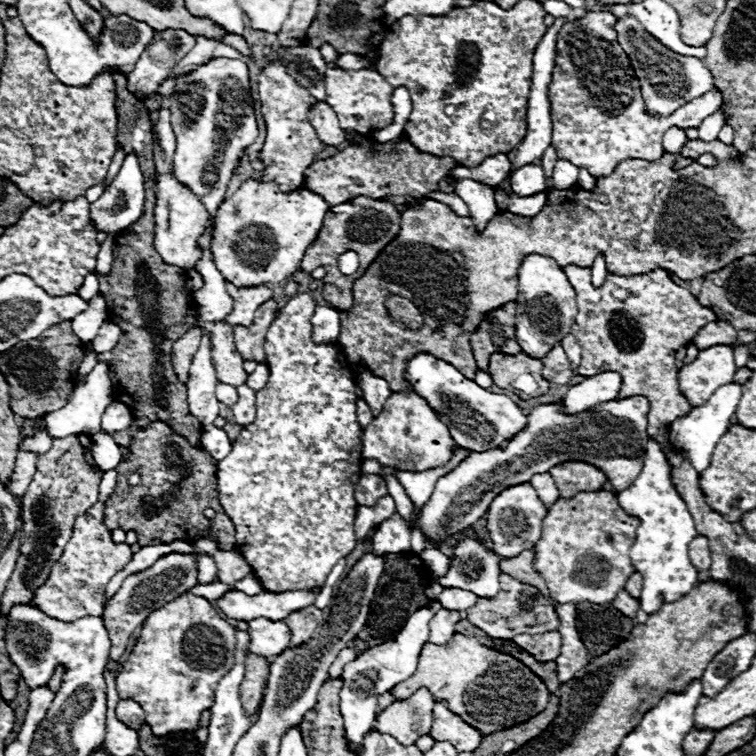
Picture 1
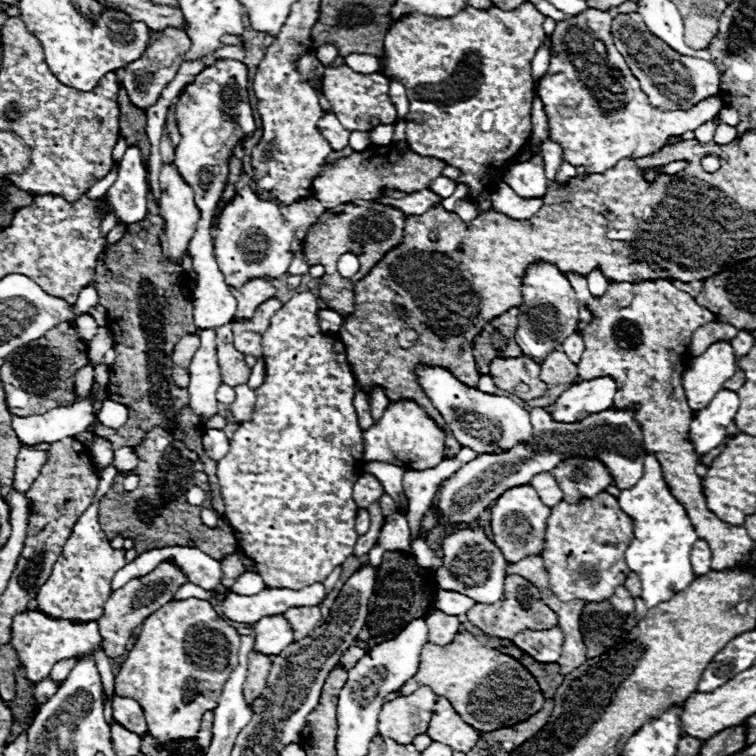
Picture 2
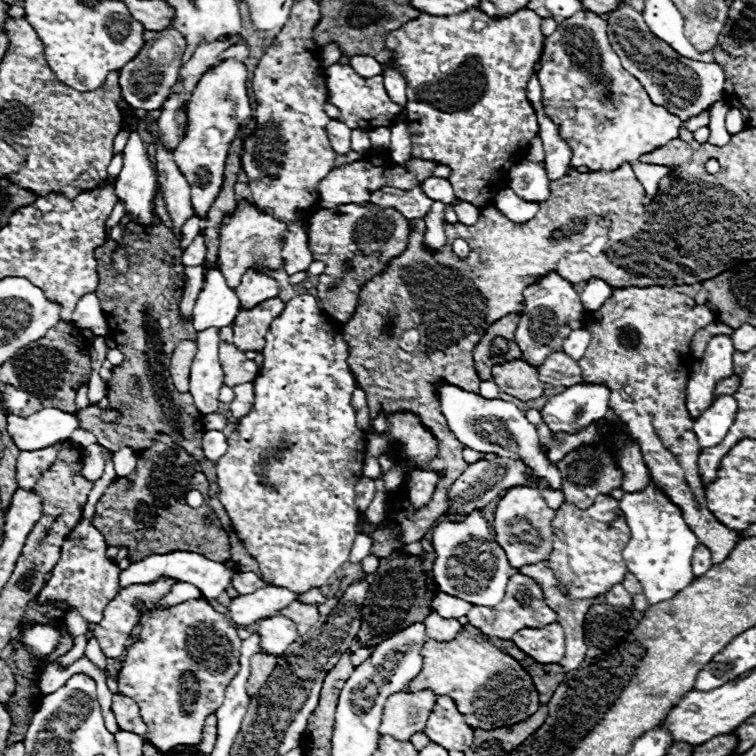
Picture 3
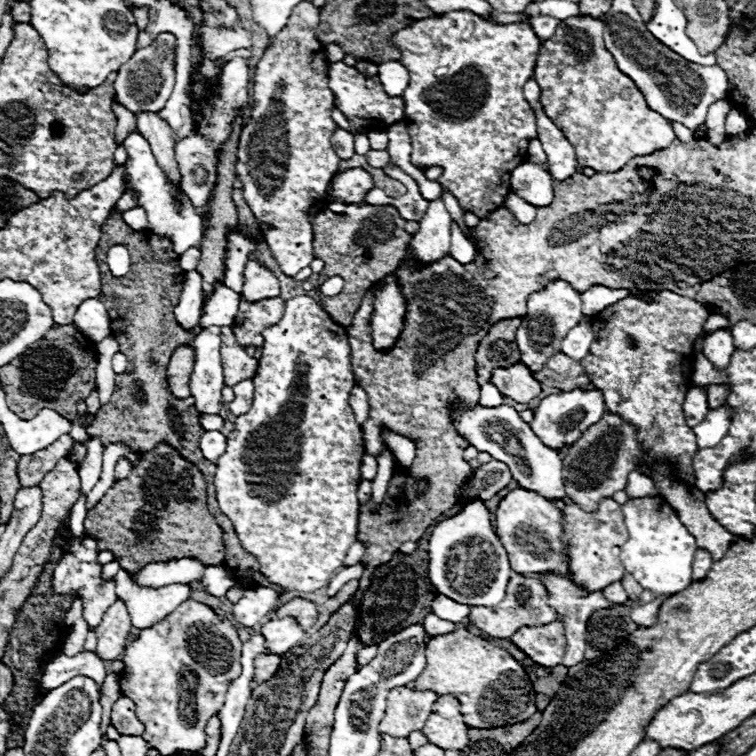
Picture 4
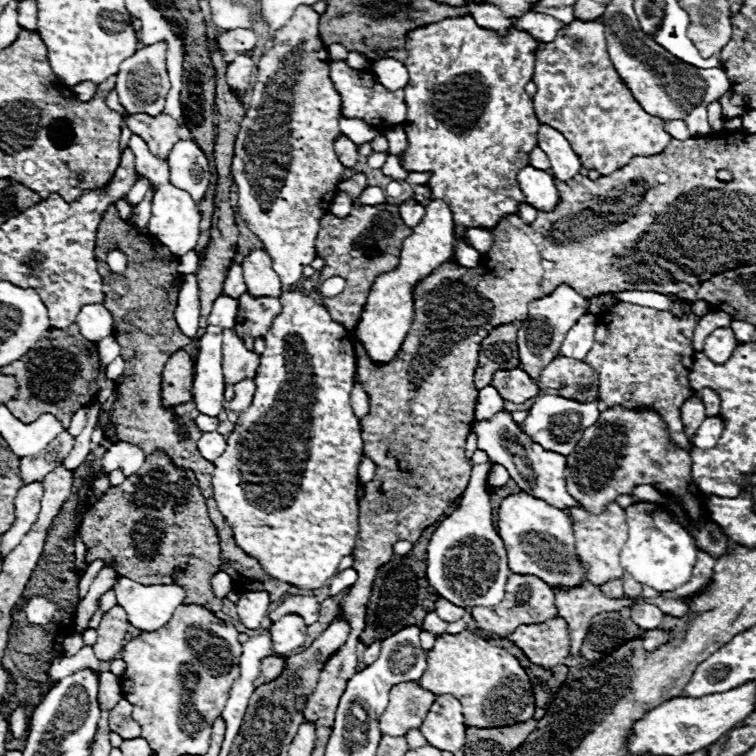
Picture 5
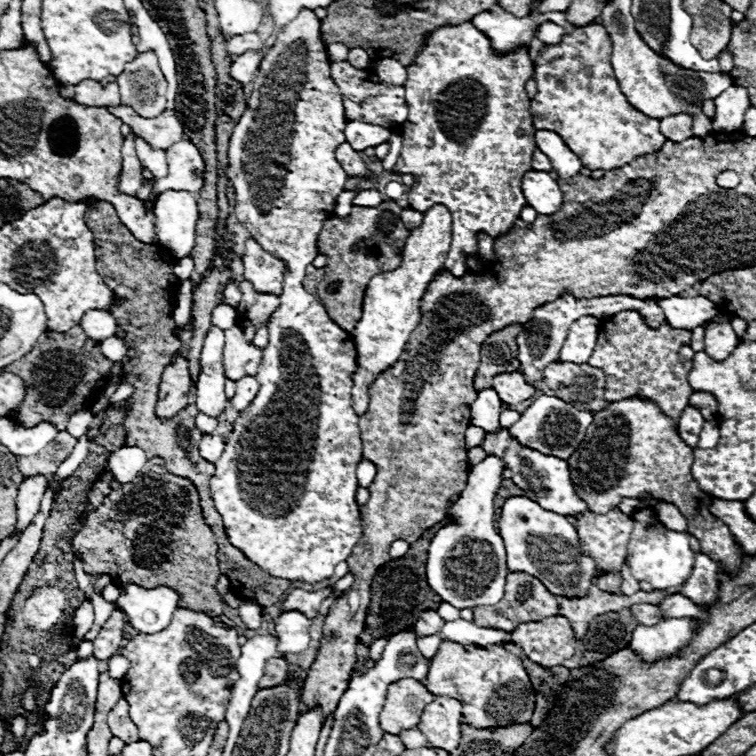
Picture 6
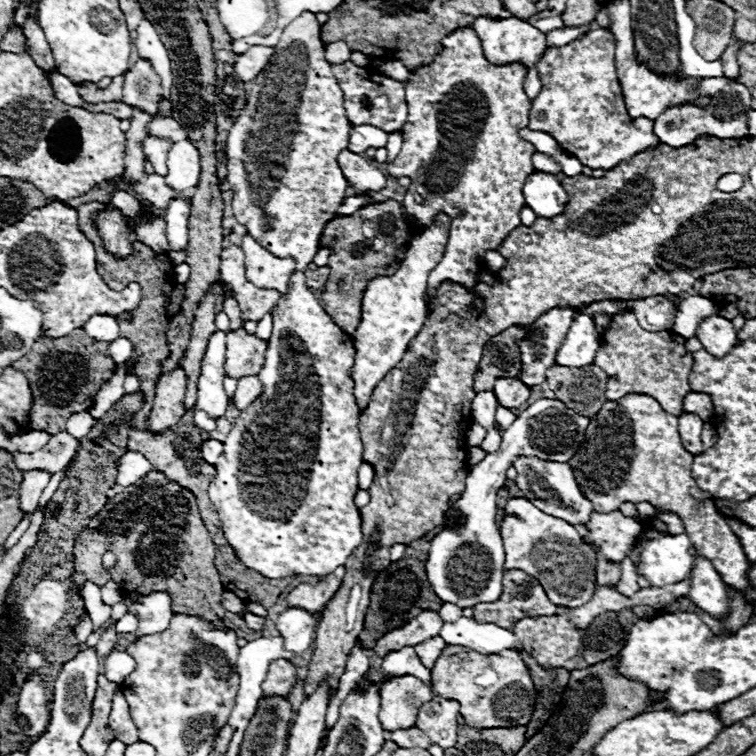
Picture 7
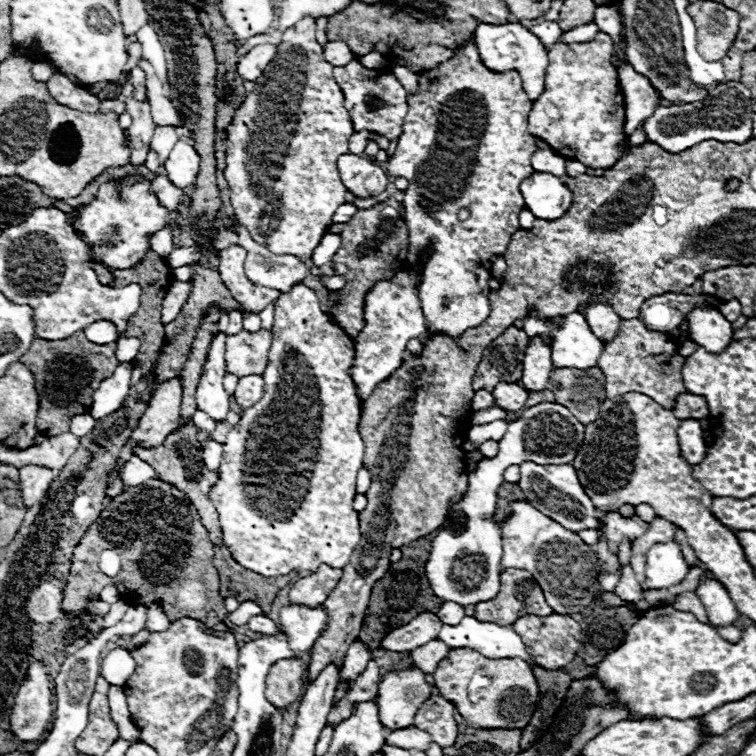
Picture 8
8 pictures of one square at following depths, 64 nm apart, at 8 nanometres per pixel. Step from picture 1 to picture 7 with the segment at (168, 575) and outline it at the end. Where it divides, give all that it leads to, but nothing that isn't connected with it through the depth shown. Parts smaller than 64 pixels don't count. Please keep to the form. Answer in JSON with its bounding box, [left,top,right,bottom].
[96,624,118,658]

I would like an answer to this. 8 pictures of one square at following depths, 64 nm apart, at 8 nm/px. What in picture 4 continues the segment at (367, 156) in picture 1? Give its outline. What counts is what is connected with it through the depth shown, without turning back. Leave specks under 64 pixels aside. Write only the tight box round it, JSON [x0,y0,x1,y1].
[326,168,374,204]

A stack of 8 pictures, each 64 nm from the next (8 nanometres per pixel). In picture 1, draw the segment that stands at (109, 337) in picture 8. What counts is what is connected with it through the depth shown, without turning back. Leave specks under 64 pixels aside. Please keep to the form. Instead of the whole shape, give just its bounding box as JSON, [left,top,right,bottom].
[78,272,98,302]

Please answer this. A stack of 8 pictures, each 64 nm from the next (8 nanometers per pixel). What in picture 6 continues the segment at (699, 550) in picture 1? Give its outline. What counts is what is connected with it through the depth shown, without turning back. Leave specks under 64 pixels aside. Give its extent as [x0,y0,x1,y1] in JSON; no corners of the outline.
[630,552,718,626]

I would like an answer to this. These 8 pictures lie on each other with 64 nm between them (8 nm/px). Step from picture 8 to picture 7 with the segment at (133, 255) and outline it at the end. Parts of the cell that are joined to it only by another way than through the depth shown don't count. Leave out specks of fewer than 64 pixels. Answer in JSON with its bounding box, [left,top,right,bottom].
[98,206,136,258]

